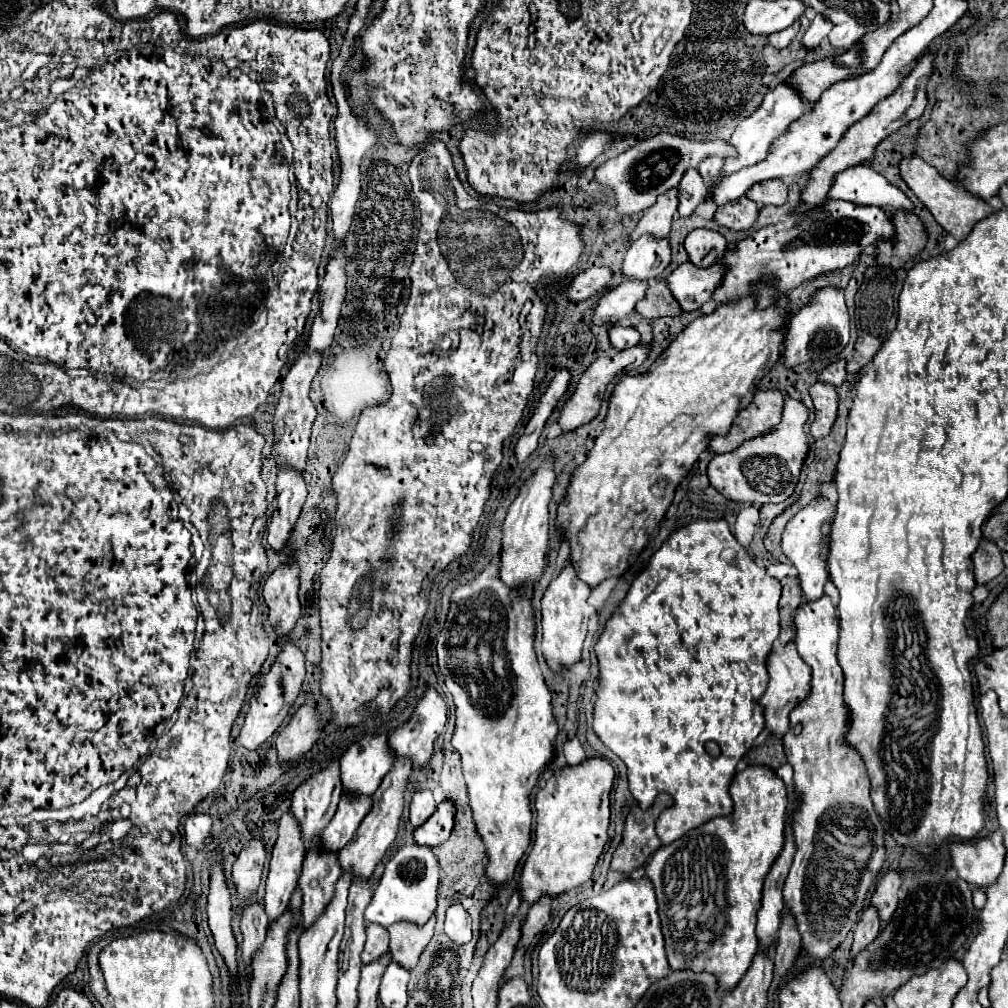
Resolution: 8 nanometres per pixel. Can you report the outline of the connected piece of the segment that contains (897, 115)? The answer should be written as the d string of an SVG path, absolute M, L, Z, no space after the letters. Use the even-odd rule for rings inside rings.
M925 55L925 59L917 61L917 67L913 69L913 73L909 73L909 77L905 77L905 81L901 81L901 89L897 89L897 93L893 93L893 97L885 97L885 101L879 101L871 113L867 113L863 117L863 121L857 121L853 123L847 131L845 131L845 137L841 137L841 141L837 143L837 147L833 151L829 151L819 163L815 169L811 169L809 173L809 181L807 185L801 189L801 203L809 205L809 207L817 207L821 205L825 199L827 199L827 193L829 193L829 187L833 185L837 173L841 173L843 169L849 169L853 165L859 165L863 163L865 159L869 159L877 147L877 143L881 139L885 139L889 133L897 131L899 127L903 127L905 123L917 119L923 109L925 109L925 103L927 103L927 97L925 97L925 85L929 81L929 75L933 71L933 55Z

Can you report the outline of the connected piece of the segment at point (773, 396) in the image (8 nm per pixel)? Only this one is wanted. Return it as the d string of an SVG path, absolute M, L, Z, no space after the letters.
M757 389L753 401L737 415L737 421L733 421L729 433L723 437L709 439L709 449L713 453L727 453L733 451L737 445L741 445L743 441L771 431L781 419L781 409L783 409L781 391Z

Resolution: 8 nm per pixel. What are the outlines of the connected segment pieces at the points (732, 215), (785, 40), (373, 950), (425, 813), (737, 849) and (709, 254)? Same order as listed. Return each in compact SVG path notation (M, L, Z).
M741 197L741 201L731 201L729 205L721 205L721 209L715 211L713 219L719 225L729 227L733 231L745 231L757 221L757 215L759 207L747 197Z
M795 21L789 29L783 29L783 31L777 31L773 35L769 35L769 43L777 49L783 49L791 43L791 39L797 35L797 31L799 31L799 21Z
M369 923L367 925L367 943L365 943L365 949L361 953L363 965L373 963L387 953L389 953L389 933L387 933L387 929L381 927L381 925Z
M417 791L413 795L411 807L409 807L409 821L411 821L411 825L413 827L423 825L433 815L435 809L437 809L437 803L433 799L433 793L431 791Z
M749 765L739 771L729 787L729 795L733 799L733 813L725 817L715 817L705 825L689 831L681 839L661 845L647 863L647 877L655 885L659 917L663 925L665 951L667 961L673 971L677 969L693 969L707 971L717 977L719 991L731 991L745 971L749 969L753 955L757 953L757 911L761 907L761 889L763 881L781 853L783 847L783 831L785 831L785 809L787 809L787 793L785 783L765 765Z
M693 229L685 239L689 259L697 267L709 267L717 263L727 247L727 239L711 229Z

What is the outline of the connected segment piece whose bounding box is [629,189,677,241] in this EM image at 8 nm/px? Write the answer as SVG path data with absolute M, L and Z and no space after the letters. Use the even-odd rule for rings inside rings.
M669 189L669 193L663 193L661 197L657 197L657 203L641 215L641 219L637 221L637 227L633 229L629 239L635 241L643 233L647 233L655 239L667 237L671 231L671 219L673 219L675 211L677 211L677 189Z

